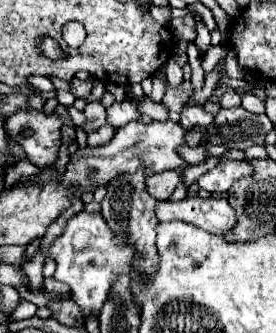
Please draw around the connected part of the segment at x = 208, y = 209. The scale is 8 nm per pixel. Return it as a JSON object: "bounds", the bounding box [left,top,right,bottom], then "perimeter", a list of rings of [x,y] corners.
{"bounds":[157,198,237,236],"perimeter":[[[183,198],[179,202],[159,202],[157,204],[159,222],[183,220],[201,230],[217,236],[225,236],[235,224],[237,214],[225,198]]]}

